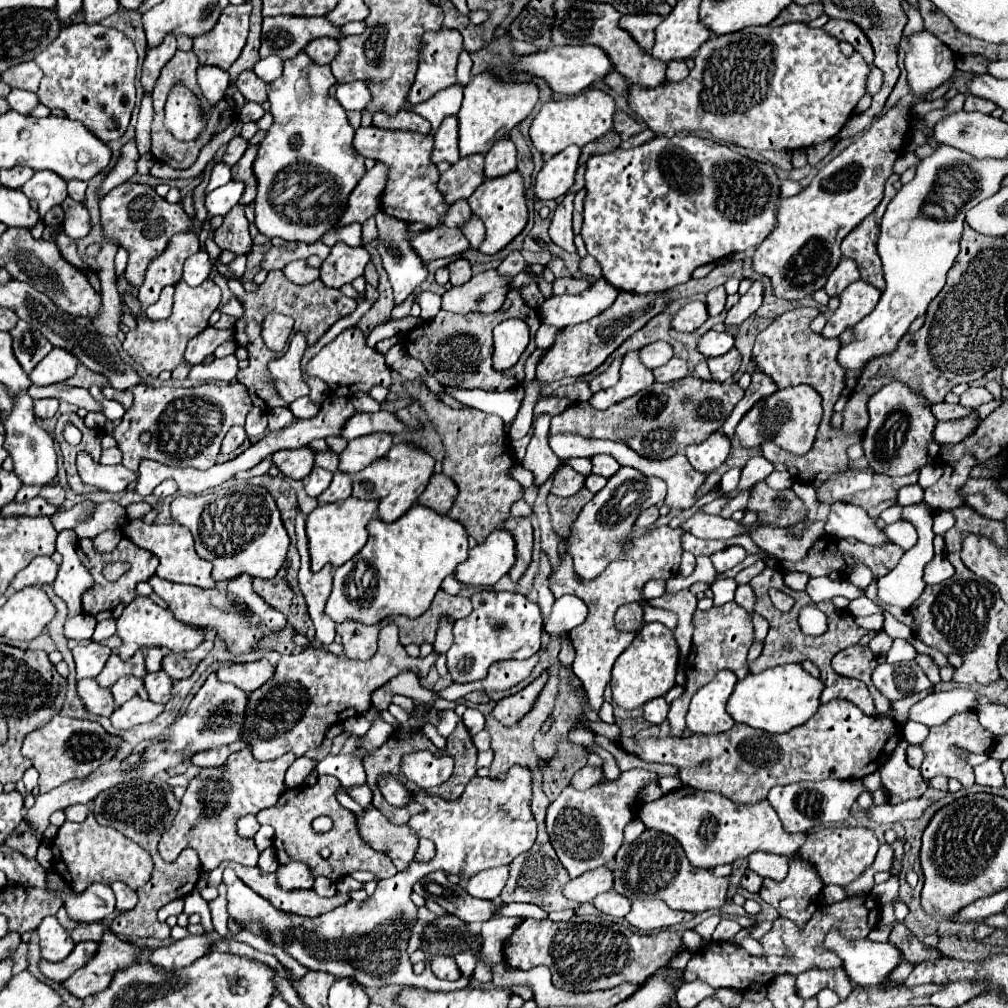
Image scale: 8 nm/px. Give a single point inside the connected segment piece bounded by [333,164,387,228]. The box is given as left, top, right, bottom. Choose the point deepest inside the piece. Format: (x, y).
(363, 202)

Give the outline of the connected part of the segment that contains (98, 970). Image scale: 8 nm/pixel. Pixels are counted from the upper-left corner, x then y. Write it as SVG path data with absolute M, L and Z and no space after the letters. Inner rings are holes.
M115 911L103 920L105 932L103 932L103 938L101 938L99 948L97 948L95 956L91 958L91 962L87 962L87 966L79 968L71 978L67 978L61 984L69 994L73 994L77 998L95 996L99 990L109 986L115 970L119 970L123 966L129 966L133 960L137 960L137 956L139 956L137 946L127 944L121 938L107 932L109 924L118 915L119 911Z

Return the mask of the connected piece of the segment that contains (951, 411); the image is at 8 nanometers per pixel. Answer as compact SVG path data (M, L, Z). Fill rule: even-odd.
M939 402L939 404L933 404L931 406L931 412L933 412L933 416L941 422L945 422L945 420L957 420L957 418L963 418L963 416L967 416L971 410L969 408L965 408L965 406L961 406L961 404L947 404L947 402Z

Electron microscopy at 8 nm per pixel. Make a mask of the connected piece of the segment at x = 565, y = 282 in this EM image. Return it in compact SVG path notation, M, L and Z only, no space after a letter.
M559 278L553 282L553 294L579 294L587 286L591 286L587 280L577 280L577 278Z

